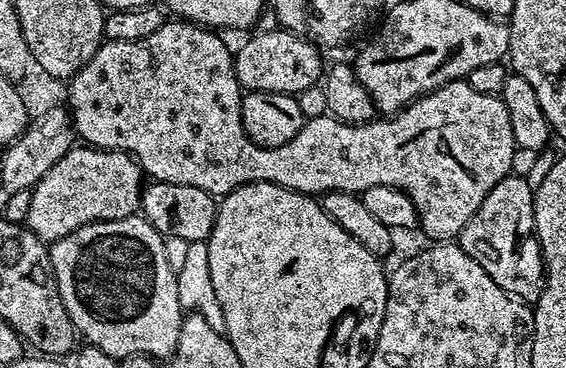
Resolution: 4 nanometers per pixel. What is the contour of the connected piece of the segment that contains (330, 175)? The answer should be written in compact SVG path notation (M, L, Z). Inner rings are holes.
M167 19L147 38L108 40L100 45L87 66L69 81L71 90L65 101L75 133L84 137L88 146L131 154L148 178L201 187L216 199L243 185L262 181L308 195L332 191L362 195L369 187L395 187L409 195L419 216L418 228L431 243L458 238L477 207L485 203L485 195L512 172L517 150L502 96L481 95L465 79L450 81L398 113L364 125L350 125L330 115L304 120L298 137L276 149L262 149L251 142L243 126L241 86L235 78L235 65L229 65L233 49L219 37L222 36L216 30L193 21Z

